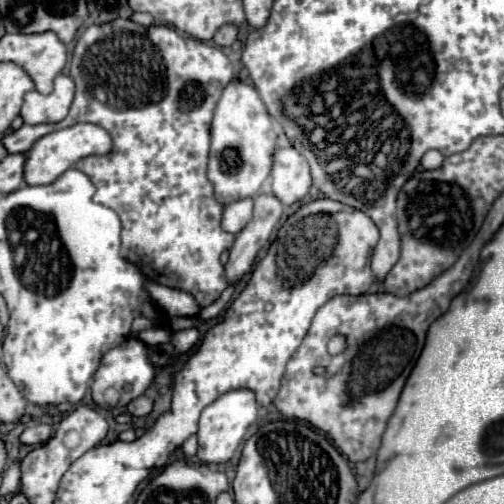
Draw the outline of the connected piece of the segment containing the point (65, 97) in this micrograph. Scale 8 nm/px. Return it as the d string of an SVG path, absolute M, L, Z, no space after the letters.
M57 75L53 83L55 87L49 95L41 95L37 91L29 91L25 95L21 107L21 117L25 123L57 123L67 115L75 93L75 83L67 75Z

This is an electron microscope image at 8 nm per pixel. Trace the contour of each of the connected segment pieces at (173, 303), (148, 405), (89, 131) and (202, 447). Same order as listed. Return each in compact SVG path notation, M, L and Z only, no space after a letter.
M145 283L147 293L151 295L151 299L167 313L167 315L179 315L179 317L193 317L199 313L199 305L195 303L195 299L191 299L191 295L187 295L185 291L179 289L171 289L171 287L163 287L159 283Z
M141 395L137 399L133 399L129 405L127 405L127 411L133 415L133 417L143 417L143 415L149 415L153 409L153 399Z
M75 123L61 131L51 131L39 141L33 143L33 147L25 153L25 167L23 167L23 179L27 185L49 185L53 183L63 171L73 167L79 159L89 155L105 155L111 149L111 137L103 127L93 123Z
M233 389L225 395L221 395L215 403L205 407L199 419L199 449L197 457L205 463L225 463L233 457L235 449L245 437L245 429L249 429L259 415L259 403L255 399L255 393L251 389Z

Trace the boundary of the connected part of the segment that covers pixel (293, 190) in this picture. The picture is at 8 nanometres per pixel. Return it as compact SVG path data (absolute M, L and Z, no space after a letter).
M293 147L275 151L271 177L271 191L283 205L293 205L301 201L313 187L309 163Z

